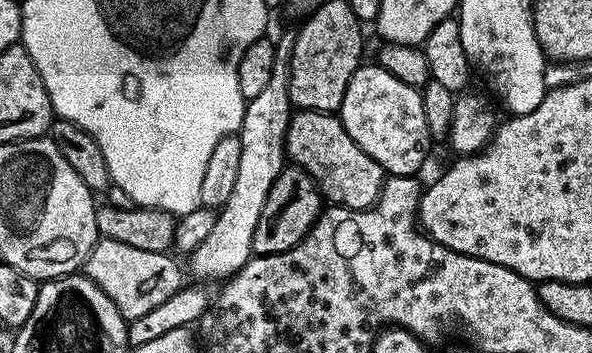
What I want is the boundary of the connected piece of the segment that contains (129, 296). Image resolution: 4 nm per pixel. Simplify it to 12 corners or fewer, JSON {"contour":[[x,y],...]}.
{"contour":[[101,238],[83,275],[128,322],[183,287],[169,252]]}

